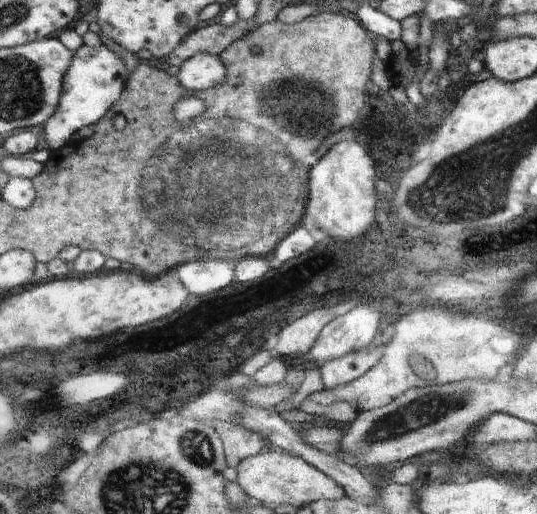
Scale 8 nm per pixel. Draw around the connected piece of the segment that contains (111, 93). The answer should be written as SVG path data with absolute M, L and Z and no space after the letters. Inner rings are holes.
M87 44L76 52L73 57L72 65L69 67L68 76L65 77L64 97L57 112L46 122L45 134L49 147L52 150L63 149L68 145L72 145L74 135L77 134L85 126L97 125L107 117L111 109L121 100L124 96L127 86L129 86L130 72L125 66L125 62L121 60L121 56L111 50L106 45L100 47L92 47Z

